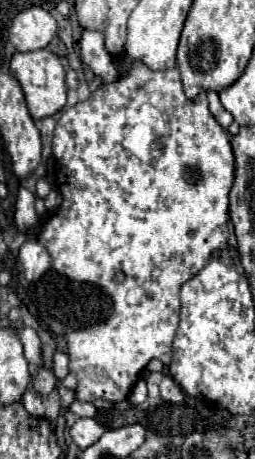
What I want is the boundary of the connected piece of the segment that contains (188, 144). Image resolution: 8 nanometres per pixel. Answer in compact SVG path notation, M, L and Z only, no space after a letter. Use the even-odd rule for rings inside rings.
M135 61L131 71L117 79L115 83L101 85L87 101L77 103L75 107L67 109L55 129L53 139L53 159L55 159L55 187L63 195L61 207L45 221L41 227L37 241L49 251L51 255L51 267L59 271L61 275L69 277L71 281L79 283L93 283L95 287L103 289L111 299L111 313L107 319L91 325L89 333L67 333L67 355L69 355L69 373L77 377L75 397L79 401L95 401L95 399L107 399L107 401L123 401L137 381L141 369L151 359L161 359L165 365L171 363L171 343L179 325L179 289L181 283L191 279L195 273L203 269L207 259L213 255L213 251L227 247L227 207L229 207L229 189L233 185L233 169L235 169L235 157L231 151L231 143L227 137L227 131L215 121L215 117L209 111L207 105L207 93L201 91L197 99L187 99L181 83L179 69L167 69L167 71L151 71L147 65ZM117 271L125 273L125 279L121 283L115 283L113 277Z

